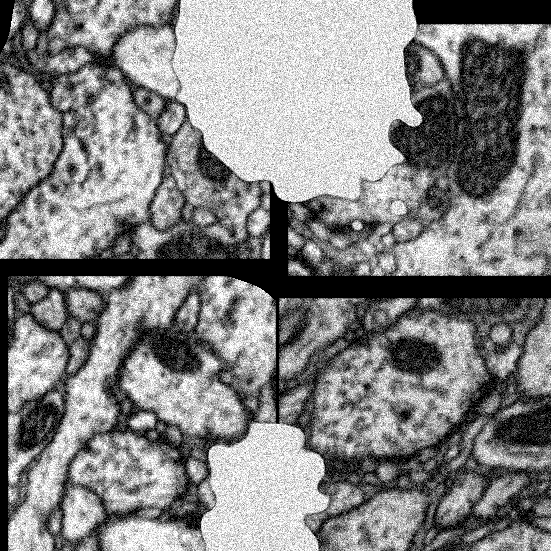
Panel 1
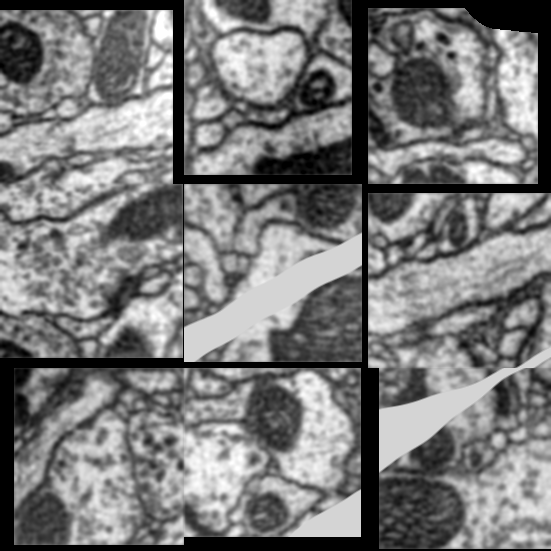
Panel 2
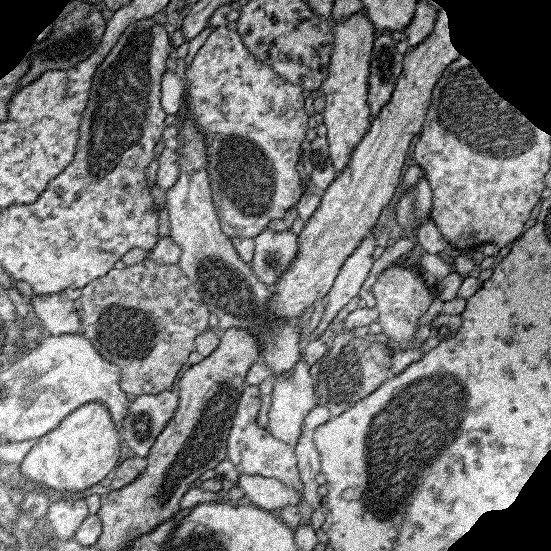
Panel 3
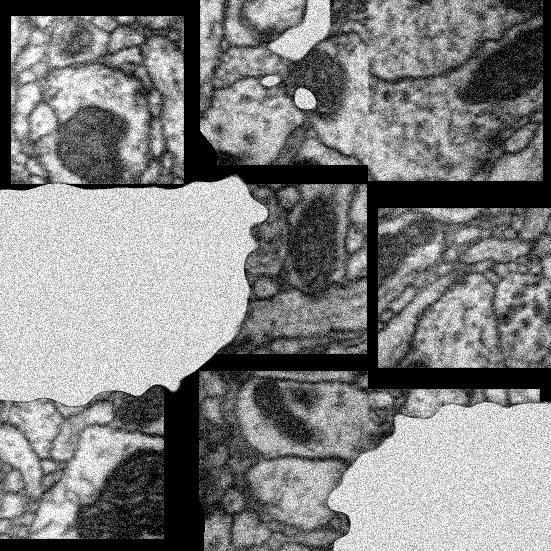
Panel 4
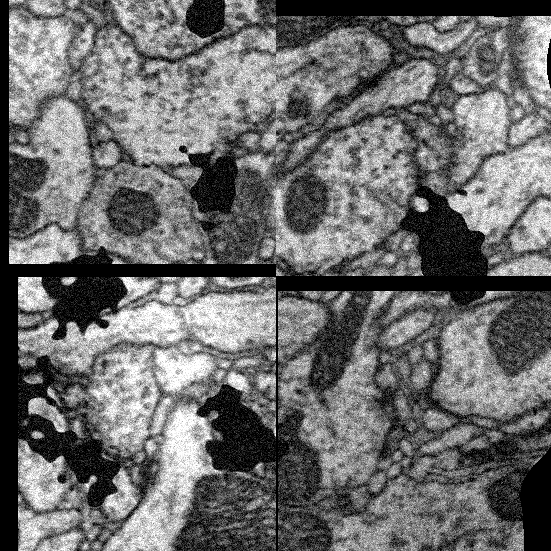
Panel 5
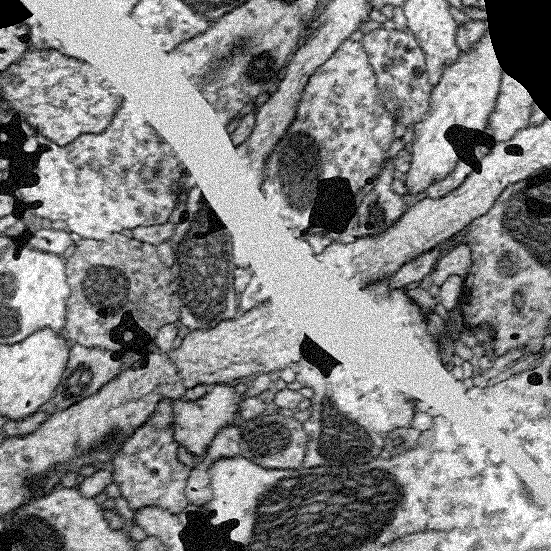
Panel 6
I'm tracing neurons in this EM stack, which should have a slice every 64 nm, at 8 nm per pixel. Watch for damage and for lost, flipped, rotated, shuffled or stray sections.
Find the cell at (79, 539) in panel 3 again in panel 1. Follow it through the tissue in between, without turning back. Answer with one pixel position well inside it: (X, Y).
(85, 305)

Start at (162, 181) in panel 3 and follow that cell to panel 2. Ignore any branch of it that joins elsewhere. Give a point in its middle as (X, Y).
(151, 287)

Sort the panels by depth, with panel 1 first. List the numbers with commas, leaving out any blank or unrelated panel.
1, 5, 6, 2, 4, 3

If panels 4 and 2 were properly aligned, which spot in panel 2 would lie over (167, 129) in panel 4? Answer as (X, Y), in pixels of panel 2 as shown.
(503, 84)

